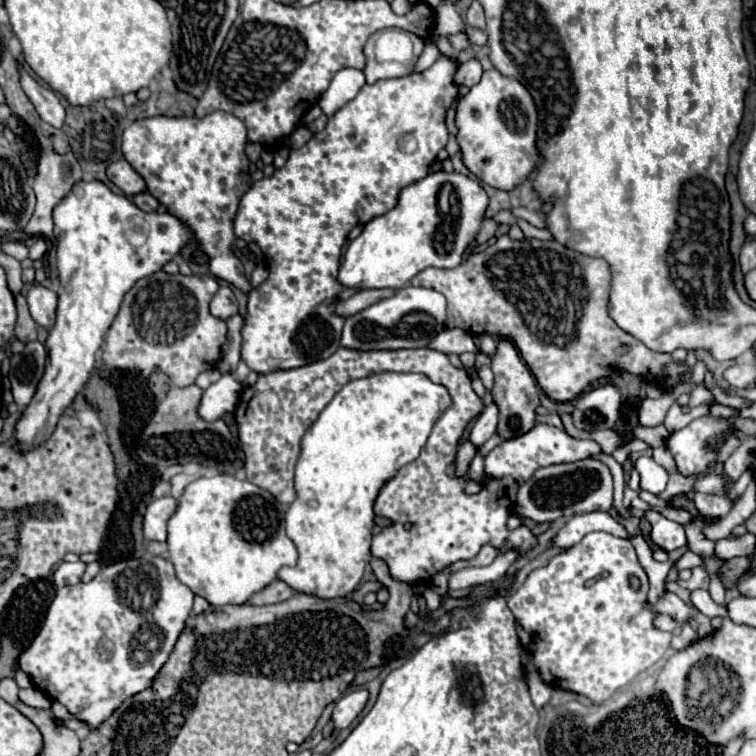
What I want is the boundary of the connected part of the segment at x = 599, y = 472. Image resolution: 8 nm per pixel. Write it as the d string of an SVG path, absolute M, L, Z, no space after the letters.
M581 459L573 463L559 463L537 469L533 477L519 485L515 503L515 511L535 523L551 523L559 517L611 509L613 509L613 477L609 473L609 467L595 459Z

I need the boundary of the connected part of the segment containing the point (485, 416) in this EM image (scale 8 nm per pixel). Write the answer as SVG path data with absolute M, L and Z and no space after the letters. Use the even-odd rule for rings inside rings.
M495 403L487 405L483 409L483 413L477 417L477 421L473 423L471 427L471 433L469 433L469 441L479 449L497 429L497 415L499 415L499 409Z

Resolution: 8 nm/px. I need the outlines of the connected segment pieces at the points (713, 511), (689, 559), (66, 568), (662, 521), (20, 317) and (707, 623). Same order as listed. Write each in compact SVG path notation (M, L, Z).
M695 493L693 497L695 507L699 509L699 513L707 515L707 517L723 517L731 511L733 501L729 499L729 495L705 495L705 493Z
M687 551L687 553L675 563L677 569L695 569L695 567L699 567L699 565L701 565L701 557L695 555L695 553L691 553L691 551Z
M61 563L55 571L55 585L65 587L65 585L77 585L85 573L85 563Z
M647 509L645 519L651 523L651 539L665 551L673 551L681 545L685 545L685 527L663 517L659 511Z
M23 295L15 297L17 303L17 325L15 325L15 335L19 341L29 343L37 339L37 323L31 319L29 309L27 309L27 301Z
M699 613L695 621L697 621L697 633L699 633L699 637L709 637L715 631L713 625L711 625L711 619L705 617L703 613Z

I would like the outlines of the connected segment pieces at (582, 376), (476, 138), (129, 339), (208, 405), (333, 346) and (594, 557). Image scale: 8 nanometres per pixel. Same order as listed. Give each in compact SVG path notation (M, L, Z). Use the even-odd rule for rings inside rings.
M501 235L497 237L497 241L493 245L489 245L485 251L481 253L471 253L467 261L463 261L461 265L453 267L453 269L437 269L437 267L429 267L425 271L421 271L419 275L415 275L411 279L411 285L417 285L417 287L431 287L439 293L445 295L447 299L447 321L445 325L447 327L459 327L459 329L465 329L467 333L491 333L491 335L499 335L499 337L509 337L515 347L519 349L523 361L529 365L531 373L535 375L539 387L547 393L547 397L551 397L553 401L571 401L575 399L579 393L583 393L591 381L599 379L599 377L605 377L611 373L613 367L617 369L623 369L623 371L629 371L629 373L637 373L637 375L645 375L645 379L649 381L661 381L665 387L675 387L675 381L677 381L677 375L687 371L685 365L679 365L675 361L671 361L671 355L665 355L665 353L655 353L651 349L647 349L639 339L635 339L633 335L625 333L623 329L619 329L615 325L615 321L607 315L607 303L609 303L609 287L611 287L611 271L609 271L609 265L607 261L603 259L593 259L593 257L587 257L587 255L581 255L577 251L571 251L567 249L565 245L557 243L557 241L539 241L539 239L521 239L521 241L513 241L509 239L509 235Z
M497 69L485 71L481 81L475 87L471 87L471 91L459 101L455 123L459 127L457 141L461 145L463 163L473 175L477 175L483 183L491 187L505 189L505 191L517 187L537 167L537 161L541 161L535 147L537 109L533 105L533 99L529 97L529 91L519 81L513 81L511 77L503 77L501 73L497 73Z
M157 271L145 279L139 279L131 291L125 295L121 309L107 333L105 345L101 347L101 357L97 361L97 373L101 379L111 379L115 371L137 371L143 377L149 377L153 371L163 371L175 387L189 387L195 383L197 375L209 369L215 369L221 345L225 343L225 321L209 313L209 301L217 293L219 283L211 275L167 275Z
M231 373L221 375L221 379L203 393L203 399L199 405L199 417L205 421L217 421L225 413L233 413L239 403L241 389L243 387L235 375Z
M439 55L437 61L421 73L363 85L353 101L345 103L329 117L323 131L315 133L303 149L291 151L285 167L277 169L267 179L255 181L241 197L235 217L235 237L255 241L269 269L269 277L249 293L241 347L241 359L249 369L259 375L297 369L327 359L339 349L343 319L337 317L333 309L343 289L337 281L337 269L347 233L353 225L367 223L393 209L405 185L429 175L429 165L435 161L437 153L445 149L449 139L445 117L459 95L459 85L453 77L457 65L459 63L451 57Z
M603 531L587 533L577 545L551 557L545 567L531 571L525 583L509 597L509 609L515 615L515 627L521 647L531 653L541 679L553 687L585 695L597 705L609 699L637 673L649 669L653 661L659 661L669 649L671 635L653 629L655 613L649 609L647 587L647 575L639 565L631 541L613 537L611 533ZM603 571L607 571L609 577L597 579L597 585L585 587L585 581L593 579L595 573ZM629 575L637 575L641 579L639 591L633 591L629 587Z

